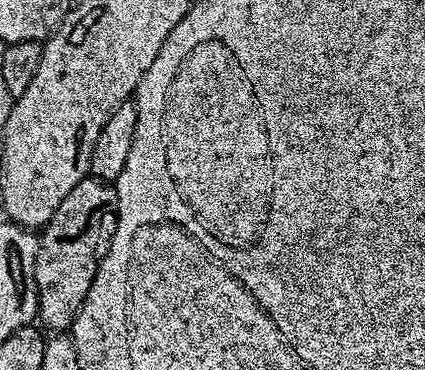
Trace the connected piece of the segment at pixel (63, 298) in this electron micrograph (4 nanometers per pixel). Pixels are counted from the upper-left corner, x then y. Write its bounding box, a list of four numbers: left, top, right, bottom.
[35,174,119,334]

